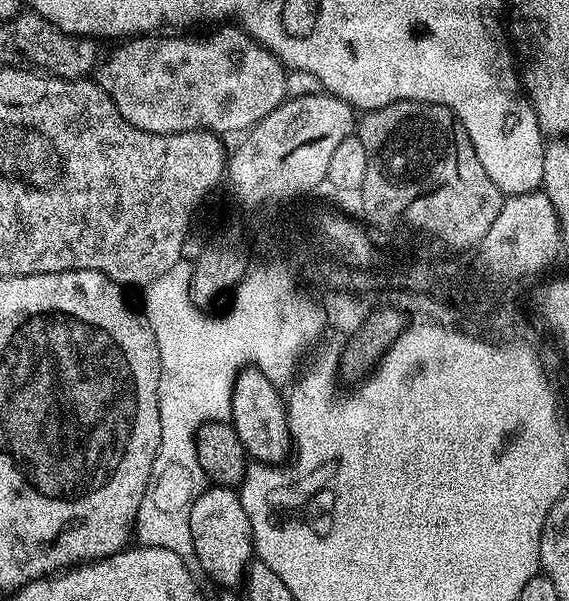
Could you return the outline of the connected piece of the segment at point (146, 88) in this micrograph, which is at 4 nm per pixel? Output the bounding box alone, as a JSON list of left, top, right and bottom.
[95,26,287,134]

